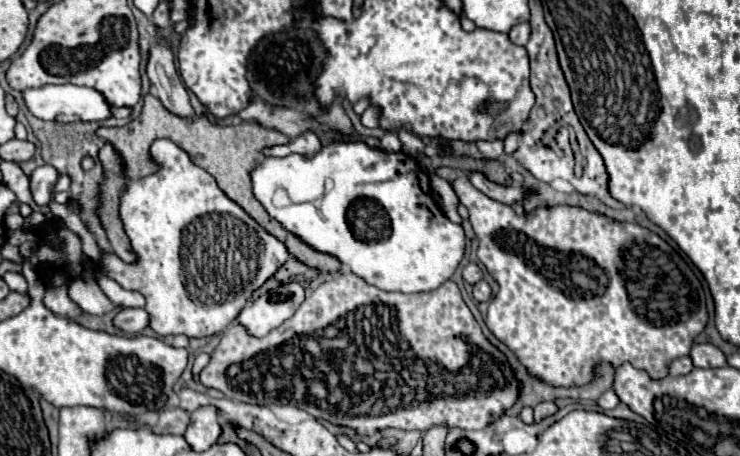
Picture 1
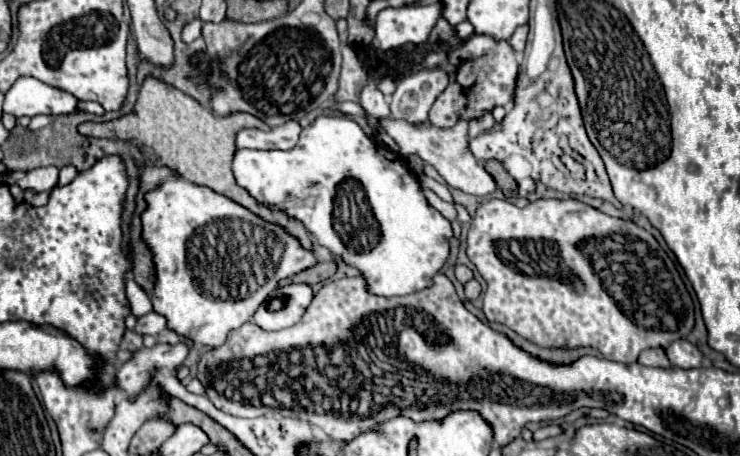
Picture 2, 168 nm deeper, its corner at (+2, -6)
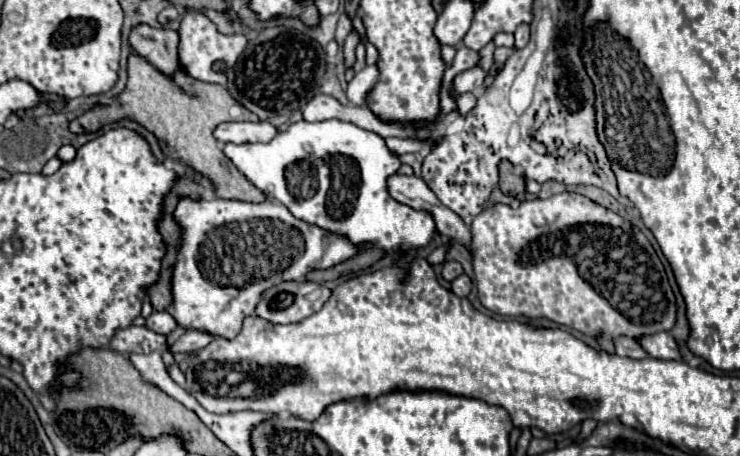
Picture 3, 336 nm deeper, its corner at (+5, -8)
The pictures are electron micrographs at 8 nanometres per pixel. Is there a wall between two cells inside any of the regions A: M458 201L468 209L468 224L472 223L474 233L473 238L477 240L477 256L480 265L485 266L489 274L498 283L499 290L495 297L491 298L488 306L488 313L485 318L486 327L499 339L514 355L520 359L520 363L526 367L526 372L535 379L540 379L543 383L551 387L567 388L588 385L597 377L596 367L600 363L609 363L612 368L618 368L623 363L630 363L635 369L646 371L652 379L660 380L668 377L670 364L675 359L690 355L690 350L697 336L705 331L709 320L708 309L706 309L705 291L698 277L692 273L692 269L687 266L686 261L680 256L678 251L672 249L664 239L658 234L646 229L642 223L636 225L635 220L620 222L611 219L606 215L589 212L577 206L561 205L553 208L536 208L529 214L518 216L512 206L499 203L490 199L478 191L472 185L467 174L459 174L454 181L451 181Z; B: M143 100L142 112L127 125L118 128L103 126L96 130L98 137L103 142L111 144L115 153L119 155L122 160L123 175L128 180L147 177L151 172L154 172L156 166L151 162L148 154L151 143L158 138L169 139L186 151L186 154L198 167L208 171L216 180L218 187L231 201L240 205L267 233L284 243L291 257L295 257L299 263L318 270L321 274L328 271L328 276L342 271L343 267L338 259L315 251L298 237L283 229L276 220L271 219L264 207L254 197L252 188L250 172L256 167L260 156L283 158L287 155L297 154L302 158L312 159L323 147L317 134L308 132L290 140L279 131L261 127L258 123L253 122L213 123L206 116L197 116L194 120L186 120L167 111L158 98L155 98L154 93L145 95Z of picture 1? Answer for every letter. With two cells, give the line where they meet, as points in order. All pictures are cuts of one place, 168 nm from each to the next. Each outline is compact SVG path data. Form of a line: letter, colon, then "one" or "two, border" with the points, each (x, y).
A: one
B: two, border (290, 142), (268, 147), (262, 153), (263, 155)

